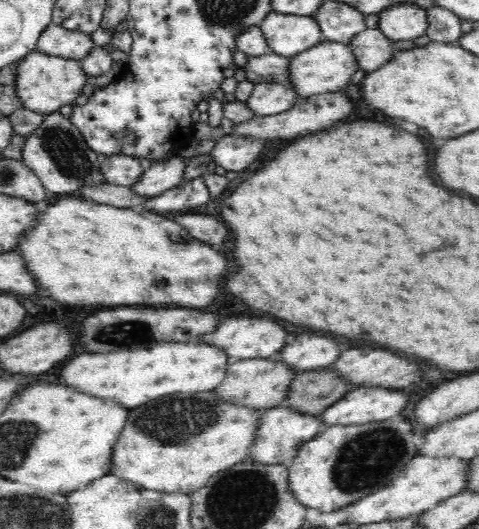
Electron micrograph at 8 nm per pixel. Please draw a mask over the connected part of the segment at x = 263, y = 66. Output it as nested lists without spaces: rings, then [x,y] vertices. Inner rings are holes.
[[[275,52],[269,54],[264,54],[256,57],[248,57],[248,63],[245,66],[247,80],[252,83],[257,83],[261,80],[265,82],[277,82],[281,84],[292,84],[292,57],[291,56],[281,56]]]

